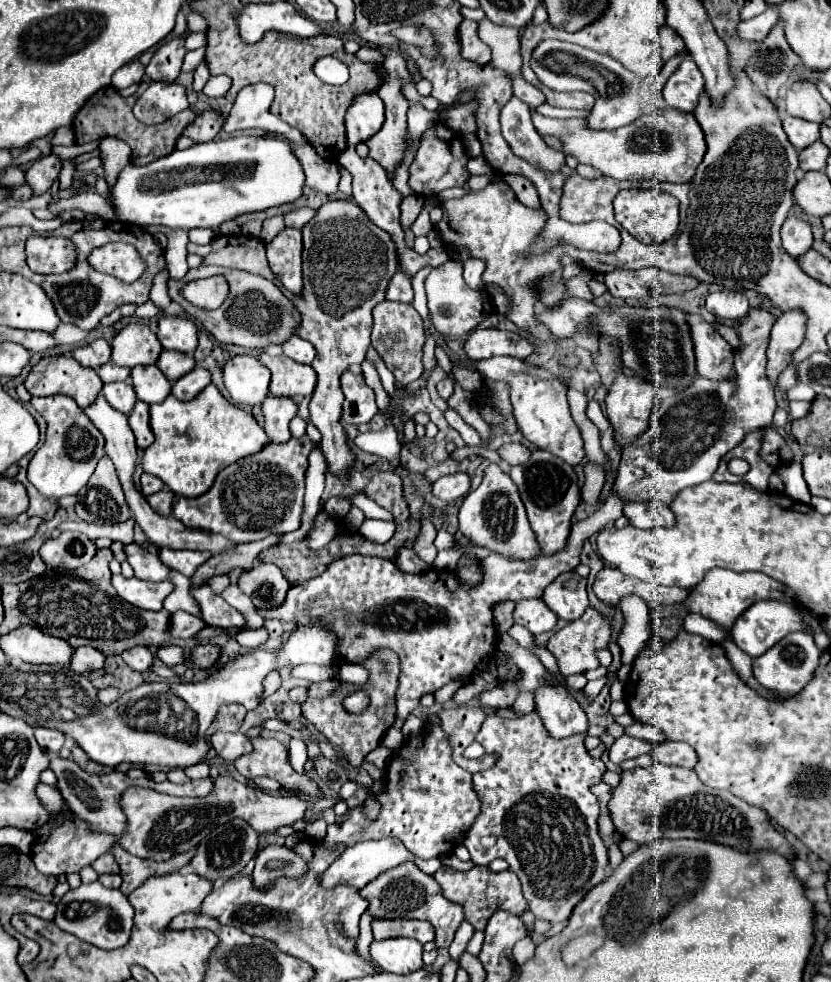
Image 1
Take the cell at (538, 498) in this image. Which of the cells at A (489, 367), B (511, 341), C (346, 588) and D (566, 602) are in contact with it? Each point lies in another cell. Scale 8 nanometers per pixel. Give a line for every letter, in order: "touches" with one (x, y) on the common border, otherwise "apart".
A: touches (557, 456)
B: apart
C: touches (562, 549)
D: apart

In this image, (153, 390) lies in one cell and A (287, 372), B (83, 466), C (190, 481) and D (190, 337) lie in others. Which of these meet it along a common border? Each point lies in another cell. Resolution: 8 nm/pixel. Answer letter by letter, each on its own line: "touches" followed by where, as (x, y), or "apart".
A: apart
B: apart
C: touches (162, 401)
D: apart

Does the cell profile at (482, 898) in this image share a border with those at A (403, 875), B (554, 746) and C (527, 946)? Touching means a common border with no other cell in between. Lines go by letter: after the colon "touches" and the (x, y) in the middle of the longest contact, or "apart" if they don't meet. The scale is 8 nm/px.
A: touches (447, 898)
B: touches (520, 886)
C: apart

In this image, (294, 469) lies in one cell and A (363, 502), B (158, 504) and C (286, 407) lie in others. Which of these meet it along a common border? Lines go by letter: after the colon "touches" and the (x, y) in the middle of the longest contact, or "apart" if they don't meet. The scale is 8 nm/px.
A: apart
B: touches (172, 505)
C: touches (280, 441)

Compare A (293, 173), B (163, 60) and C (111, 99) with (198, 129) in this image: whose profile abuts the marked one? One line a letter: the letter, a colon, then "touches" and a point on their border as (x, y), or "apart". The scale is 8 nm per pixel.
A: touches (205, 142)
B: apart
C: touches (188, 124)

